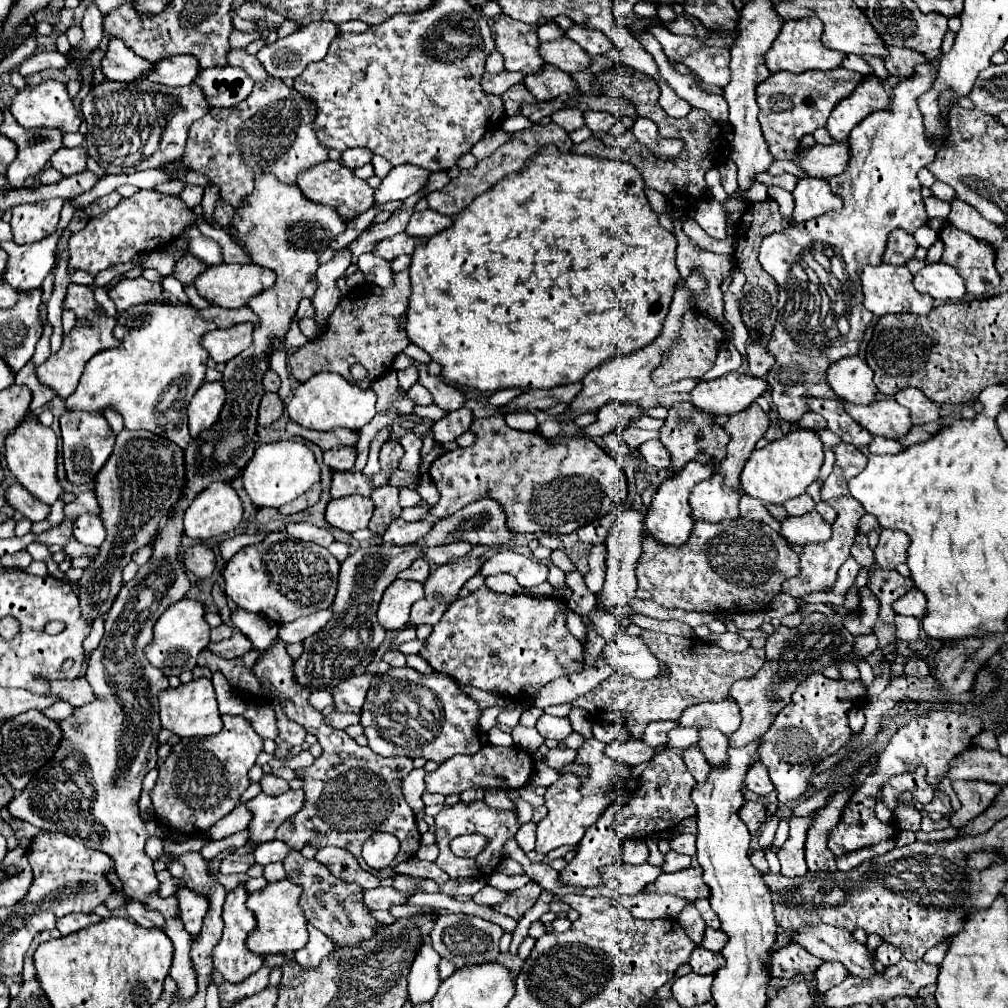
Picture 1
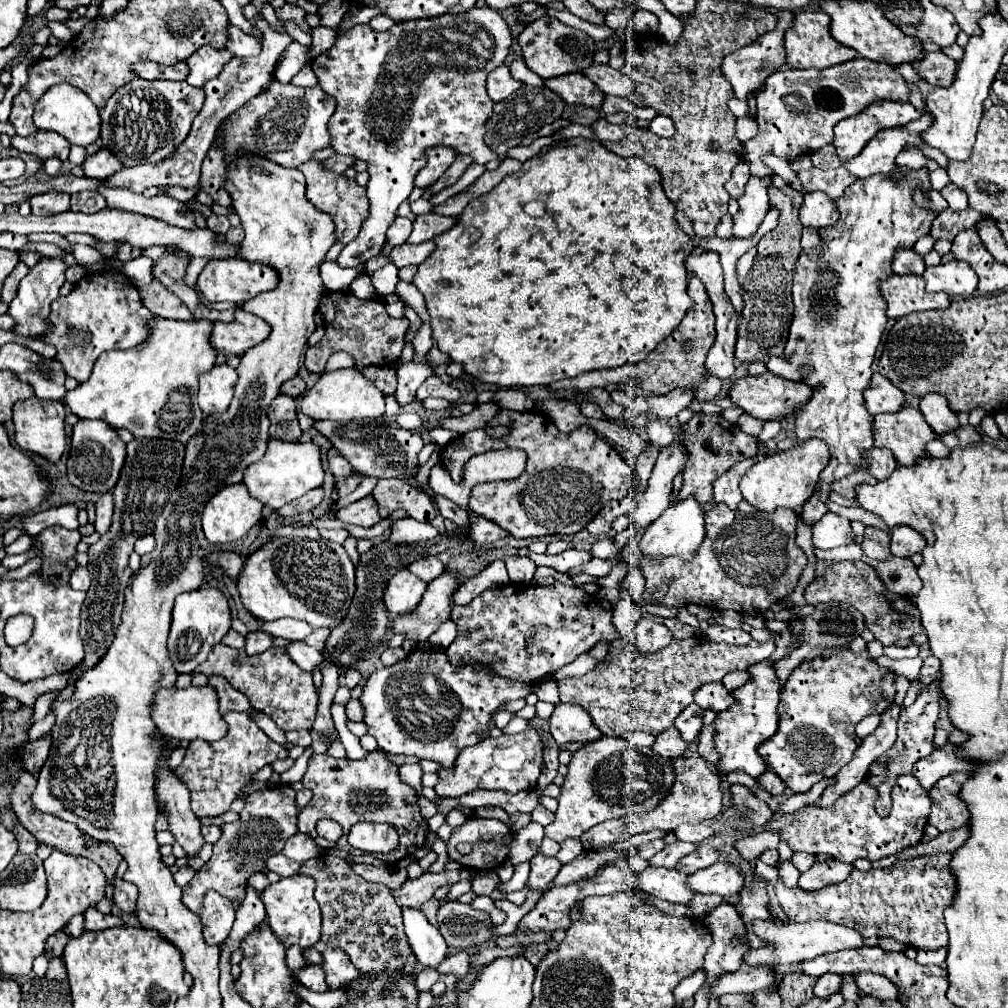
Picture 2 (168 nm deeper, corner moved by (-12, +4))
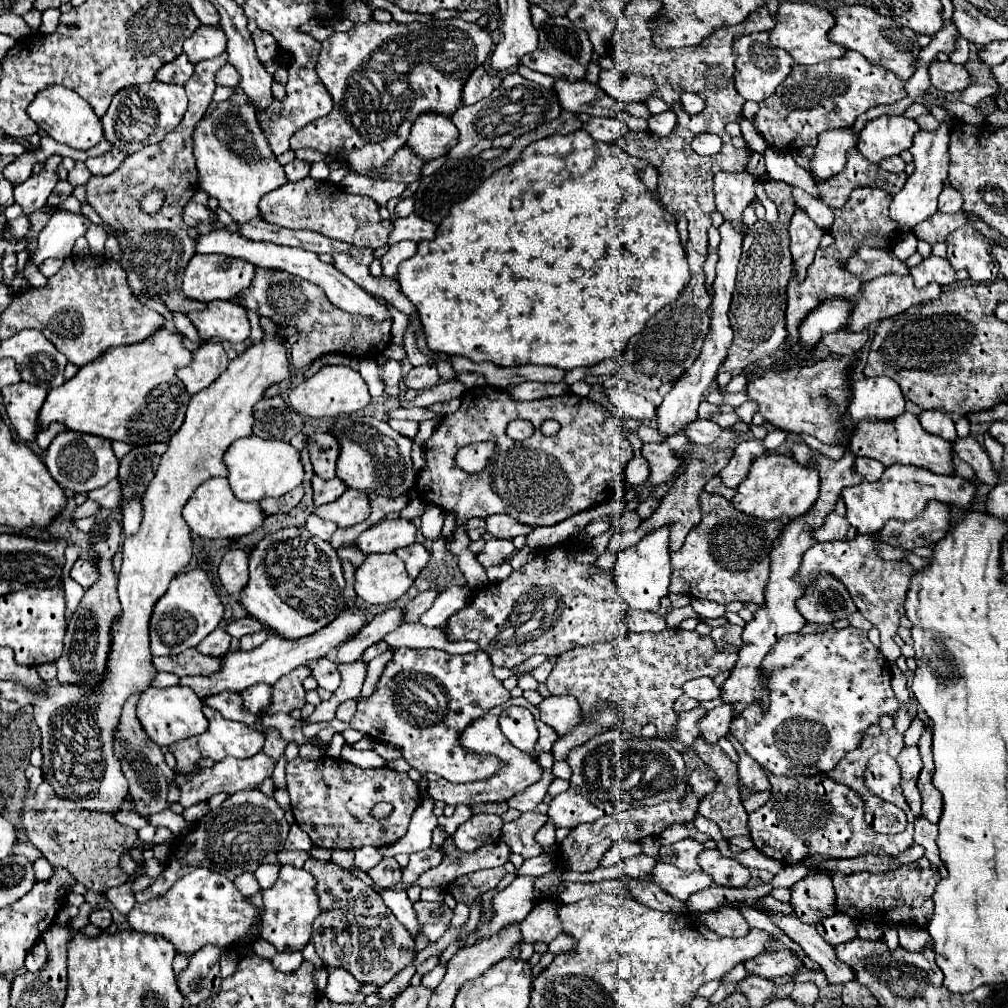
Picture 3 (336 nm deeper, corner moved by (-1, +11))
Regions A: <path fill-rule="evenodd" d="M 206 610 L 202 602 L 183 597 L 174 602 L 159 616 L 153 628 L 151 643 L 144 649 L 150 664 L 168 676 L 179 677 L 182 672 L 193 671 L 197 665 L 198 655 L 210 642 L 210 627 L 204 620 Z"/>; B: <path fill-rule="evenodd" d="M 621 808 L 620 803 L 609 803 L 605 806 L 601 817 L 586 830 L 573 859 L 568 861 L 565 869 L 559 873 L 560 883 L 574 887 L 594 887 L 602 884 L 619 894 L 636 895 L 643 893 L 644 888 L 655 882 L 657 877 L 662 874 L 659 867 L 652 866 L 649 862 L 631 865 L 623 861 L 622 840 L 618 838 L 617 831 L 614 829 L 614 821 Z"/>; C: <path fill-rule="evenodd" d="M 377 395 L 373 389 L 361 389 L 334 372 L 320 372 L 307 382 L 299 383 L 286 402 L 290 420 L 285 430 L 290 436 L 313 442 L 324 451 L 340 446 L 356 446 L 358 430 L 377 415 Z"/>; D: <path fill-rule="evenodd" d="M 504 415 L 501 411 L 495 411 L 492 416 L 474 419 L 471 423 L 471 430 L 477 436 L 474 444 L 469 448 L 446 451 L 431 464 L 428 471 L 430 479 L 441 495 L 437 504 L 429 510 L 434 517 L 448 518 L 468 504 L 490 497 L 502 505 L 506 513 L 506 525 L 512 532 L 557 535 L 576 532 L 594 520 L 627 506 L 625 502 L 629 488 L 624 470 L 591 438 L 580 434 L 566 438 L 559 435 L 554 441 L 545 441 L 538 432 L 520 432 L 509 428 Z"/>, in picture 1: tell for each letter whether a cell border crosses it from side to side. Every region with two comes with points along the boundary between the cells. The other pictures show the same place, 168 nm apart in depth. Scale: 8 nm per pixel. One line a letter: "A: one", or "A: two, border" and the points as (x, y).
A: one
B: two, border (622, 861), (605, 865), (598, 871), (602, 883)
C: two, border (290, 420), (312, 429), (327, 430), (344, 427), (357, 431)
D: one

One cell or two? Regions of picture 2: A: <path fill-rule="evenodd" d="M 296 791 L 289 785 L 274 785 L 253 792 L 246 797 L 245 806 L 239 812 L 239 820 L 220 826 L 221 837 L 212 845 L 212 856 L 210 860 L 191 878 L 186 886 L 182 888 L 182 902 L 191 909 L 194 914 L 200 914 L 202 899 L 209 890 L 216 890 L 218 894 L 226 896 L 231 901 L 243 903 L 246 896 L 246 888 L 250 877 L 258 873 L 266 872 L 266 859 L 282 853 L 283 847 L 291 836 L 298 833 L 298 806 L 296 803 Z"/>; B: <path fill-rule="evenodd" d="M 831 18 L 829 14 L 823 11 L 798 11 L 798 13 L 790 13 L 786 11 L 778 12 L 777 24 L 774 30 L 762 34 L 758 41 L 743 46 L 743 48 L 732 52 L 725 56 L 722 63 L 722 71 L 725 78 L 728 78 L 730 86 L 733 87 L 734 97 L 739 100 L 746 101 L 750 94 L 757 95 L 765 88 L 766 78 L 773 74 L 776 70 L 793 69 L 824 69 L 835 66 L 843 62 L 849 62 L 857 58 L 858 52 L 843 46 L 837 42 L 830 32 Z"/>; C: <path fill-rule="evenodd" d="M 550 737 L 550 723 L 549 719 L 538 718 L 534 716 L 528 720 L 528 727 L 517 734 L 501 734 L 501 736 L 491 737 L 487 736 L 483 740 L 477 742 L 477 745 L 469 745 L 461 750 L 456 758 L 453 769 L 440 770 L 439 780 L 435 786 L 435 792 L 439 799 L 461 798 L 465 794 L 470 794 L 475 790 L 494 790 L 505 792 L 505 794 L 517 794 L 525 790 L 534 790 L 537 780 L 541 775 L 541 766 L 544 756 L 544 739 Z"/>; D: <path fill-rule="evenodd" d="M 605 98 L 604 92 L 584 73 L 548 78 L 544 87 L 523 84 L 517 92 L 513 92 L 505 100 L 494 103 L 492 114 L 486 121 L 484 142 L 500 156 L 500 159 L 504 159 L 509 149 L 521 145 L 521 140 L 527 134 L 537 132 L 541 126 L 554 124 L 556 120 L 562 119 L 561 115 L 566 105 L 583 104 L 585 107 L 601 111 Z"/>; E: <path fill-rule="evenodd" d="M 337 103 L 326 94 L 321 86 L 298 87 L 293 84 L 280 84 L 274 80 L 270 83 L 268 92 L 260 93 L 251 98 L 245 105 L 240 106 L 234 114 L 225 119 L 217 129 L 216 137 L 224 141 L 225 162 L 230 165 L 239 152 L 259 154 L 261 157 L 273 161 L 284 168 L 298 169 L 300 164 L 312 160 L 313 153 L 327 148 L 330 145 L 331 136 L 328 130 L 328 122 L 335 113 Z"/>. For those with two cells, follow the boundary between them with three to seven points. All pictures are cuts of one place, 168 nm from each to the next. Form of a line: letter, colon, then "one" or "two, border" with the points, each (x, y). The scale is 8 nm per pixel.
A: one
B: two, border (795, 14), (791, 24), (783, 34), (785, 60), (789, 67)
C: one
D: two, border (544, 87), (549, 87), (566, 104)
E: one

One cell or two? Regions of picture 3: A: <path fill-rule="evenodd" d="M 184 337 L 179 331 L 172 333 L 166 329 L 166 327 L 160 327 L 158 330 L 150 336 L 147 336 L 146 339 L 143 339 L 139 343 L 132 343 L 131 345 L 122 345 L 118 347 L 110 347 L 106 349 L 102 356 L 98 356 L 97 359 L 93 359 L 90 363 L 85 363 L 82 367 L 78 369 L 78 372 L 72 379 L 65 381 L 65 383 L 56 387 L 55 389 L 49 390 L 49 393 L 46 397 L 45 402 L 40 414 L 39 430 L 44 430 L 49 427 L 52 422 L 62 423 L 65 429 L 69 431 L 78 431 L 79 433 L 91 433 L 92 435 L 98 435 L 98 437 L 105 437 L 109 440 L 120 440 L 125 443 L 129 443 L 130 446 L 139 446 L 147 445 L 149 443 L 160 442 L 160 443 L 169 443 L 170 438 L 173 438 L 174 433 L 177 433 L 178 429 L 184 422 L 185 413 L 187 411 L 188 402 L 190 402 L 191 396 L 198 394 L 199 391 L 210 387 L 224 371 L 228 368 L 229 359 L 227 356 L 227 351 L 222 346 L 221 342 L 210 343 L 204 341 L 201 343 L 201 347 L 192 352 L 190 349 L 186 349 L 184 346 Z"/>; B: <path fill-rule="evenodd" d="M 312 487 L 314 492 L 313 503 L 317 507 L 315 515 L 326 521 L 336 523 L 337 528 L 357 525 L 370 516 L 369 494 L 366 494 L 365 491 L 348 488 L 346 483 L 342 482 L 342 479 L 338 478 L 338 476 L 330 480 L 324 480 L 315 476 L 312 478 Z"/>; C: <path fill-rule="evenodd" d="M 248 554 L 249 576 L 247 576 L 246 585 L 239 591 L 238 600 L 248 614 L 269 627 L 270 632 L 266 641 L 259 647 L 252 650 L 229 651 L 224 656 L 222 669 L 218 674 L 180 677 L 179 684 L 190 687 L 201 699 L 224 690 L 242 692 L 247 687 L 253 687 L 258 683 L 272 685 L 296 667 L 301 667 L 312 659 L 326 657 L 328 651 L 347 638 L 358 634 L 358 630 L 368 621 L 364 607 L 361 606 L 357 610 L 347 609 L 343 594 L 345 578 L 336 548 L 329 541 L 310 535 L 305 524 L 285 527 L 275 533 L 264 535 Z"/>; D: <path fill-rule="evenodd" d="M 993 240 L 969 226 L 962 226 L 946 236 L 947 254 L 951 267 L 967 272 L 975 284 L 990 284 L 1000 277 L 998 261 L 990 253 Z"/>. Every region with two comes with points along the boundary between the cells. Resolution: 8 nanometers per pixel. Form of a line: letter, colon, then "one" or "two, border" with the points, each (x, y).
A: two, border (193, 352), (192, 360), (175, 372), (190, 396)
B: two, border (348, 488), (334, 500), (316, 506)
C: two, border (346, 607), (320, 629), (299, 638), (286, 638), (277, 632), (270, 631)
D: one

